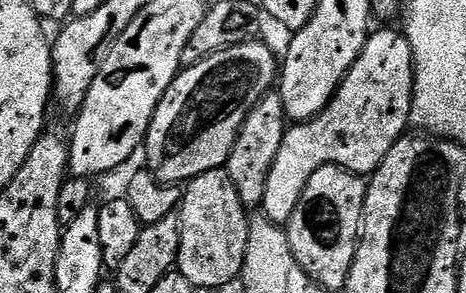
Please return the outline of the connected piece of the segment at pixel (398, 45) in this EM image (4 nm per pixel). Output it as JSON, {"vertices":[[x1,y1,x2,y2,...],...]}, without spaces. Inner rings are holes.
{"vertices":[[400,29,377,30,370,33,365,42,363,52,351,64,347,76,339,84,339,88,333,93,333,99,309,122,299,122,290,125,285,131,283,142,279,144,279,154,275,156,275,162,271,164,271,172,267,176,266,191,263,192,263,200,260,209,264,217,270,218,278,224,288,224,291,220,291,212,295,212,295,204,299,204,299,196,303,196,303,188,307,188,307,180,319,172,324,166,348,167,349,162,381,162,387,152,391,152,393,145,400,138,406,137,410,129,411,104,413,103,413,49,409,39]]}

